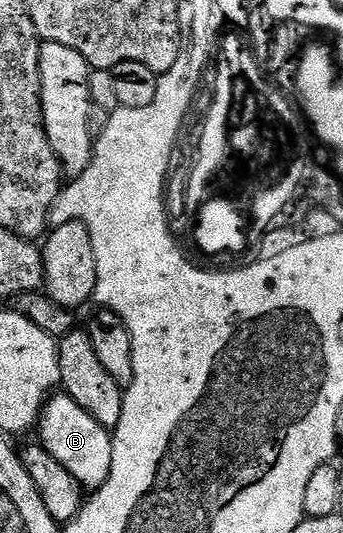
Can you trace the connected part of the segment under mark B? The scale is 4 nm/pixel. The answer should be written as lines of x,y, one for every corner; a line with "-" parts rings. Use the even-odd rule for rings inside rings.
55,393
46,400
36,431
42,434
41,446
52,453
52,457
56,457
56,461
60,461
60,465
72,473
72,477
76,477
79,487
97,489
108,481
108,473
112,469
111,432
101,427
92,413
84,413
84,409
80,409
70,395

